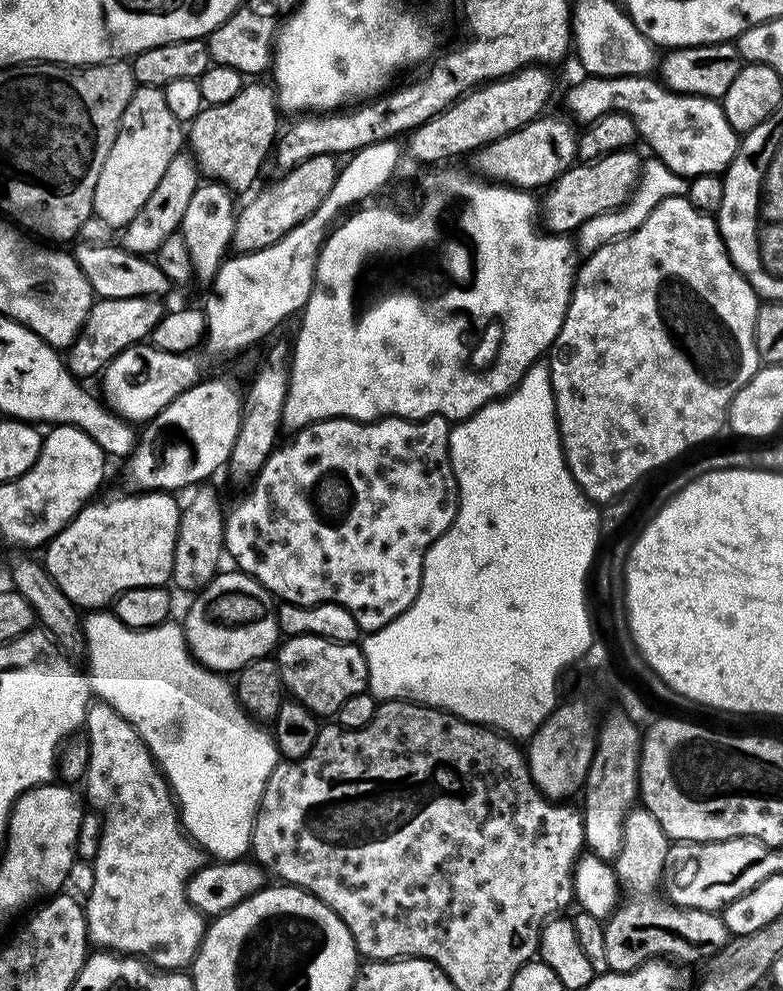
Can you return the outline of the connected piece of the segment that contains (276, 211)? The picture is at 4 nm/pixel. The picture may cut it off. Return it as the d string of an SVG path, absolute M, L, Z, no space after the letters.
M315 156L287 169L280 174L284 176L278 177L273 184L266 185L244 209L239 209L232 244L240 247L237 249L241 253L247 253L278 243L292 228L298 227L303 220L314 214L326 194L330 194L337 171L338 160L334 156Z

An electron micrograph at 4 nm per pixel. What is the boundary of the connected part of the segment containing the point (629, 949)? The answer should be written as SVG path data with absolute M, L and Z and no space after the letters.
M633 806L633 808L629 810L627 818L624 820L624 841L620 847L620 853L616 856L614 861L614 871L619 887L622 889L623 895L625 892L628 897L626 897L625 900L623 897L622 902L617 903L616 909L612 911L612 915L608 917L604 926L606 930L606 962L611 971L632 972L638 966L642 966L646 961L657 958L671 958L677 962L692 962L688 960L701 960L701 962L707 962L711 960L713 956L717 956L717 954L728 945L730 933L724 924L723 915L717 914L715 911L703 912L701 908L677 908L675 904L667 903L662 899L658 889L661 887L664 878L664 863L666 862L666 854L668 853L669 847L670 841L668 835L662 830L662 826L658 826L658 818L654 818L654 814L650 814L642 806Z

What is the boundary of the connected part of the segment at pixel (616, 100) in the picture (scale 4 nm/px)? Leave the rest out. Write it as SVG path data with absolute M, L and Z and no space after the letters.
M651 75L588 76L583 79L568 92L569 114L567 113L567 115L573 121L581 120L582 125L591 126L610 112L624 112L633 120L637 137L641 141L644 139L652 147L651 155L664 163L674 174L685 178L705 176L706 174L718 176L728 171L732 159L736 157L741 137L734 130L734 126L730 126L720 100L671 92L659 79L653 78Z

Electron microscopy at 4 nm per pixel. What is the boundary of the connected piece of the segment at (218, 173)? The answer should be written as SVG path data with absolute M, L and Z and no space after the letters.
M260 82L245 83L241 91L228 102L207 105L186 128L186 144L199 169L199 175L209 181L224 185L236 194L246 191L259 178L260 167L263 166L267 156L269 159L278 140L278 128L276 132L278 105L275 91L267 83L266 85L256 83Z

